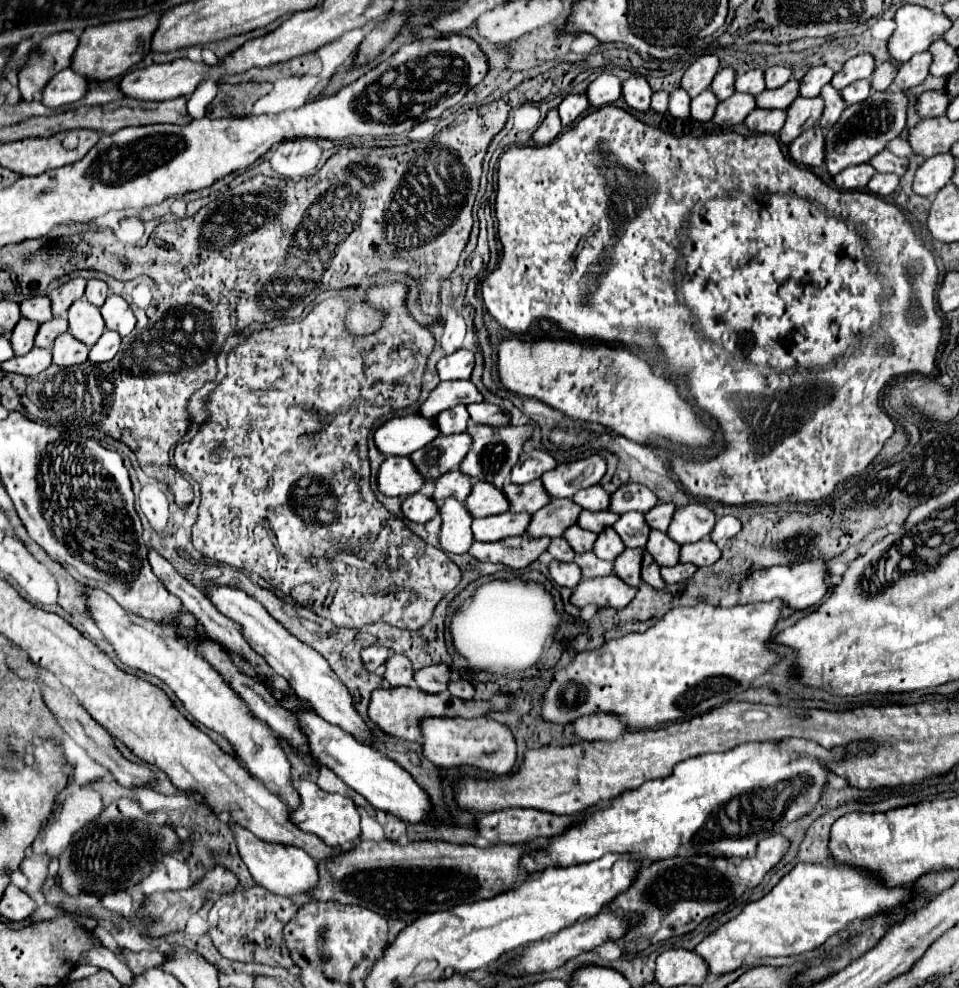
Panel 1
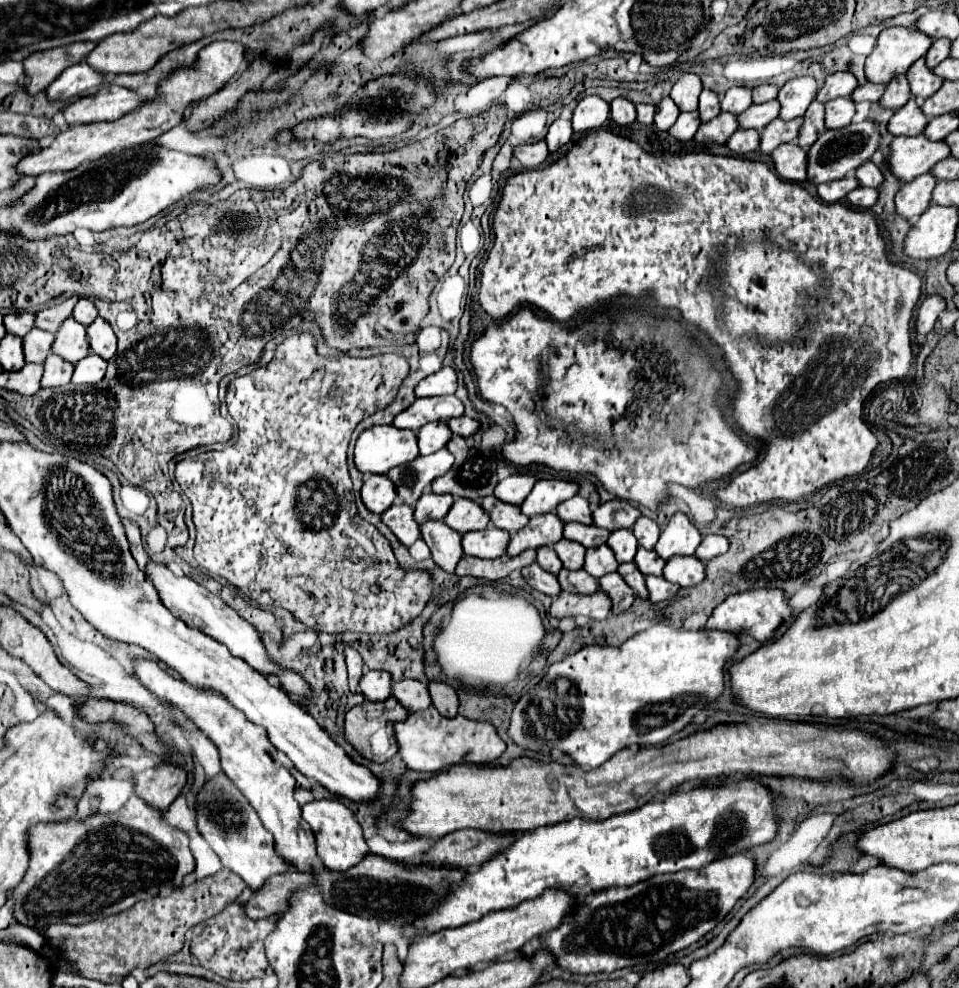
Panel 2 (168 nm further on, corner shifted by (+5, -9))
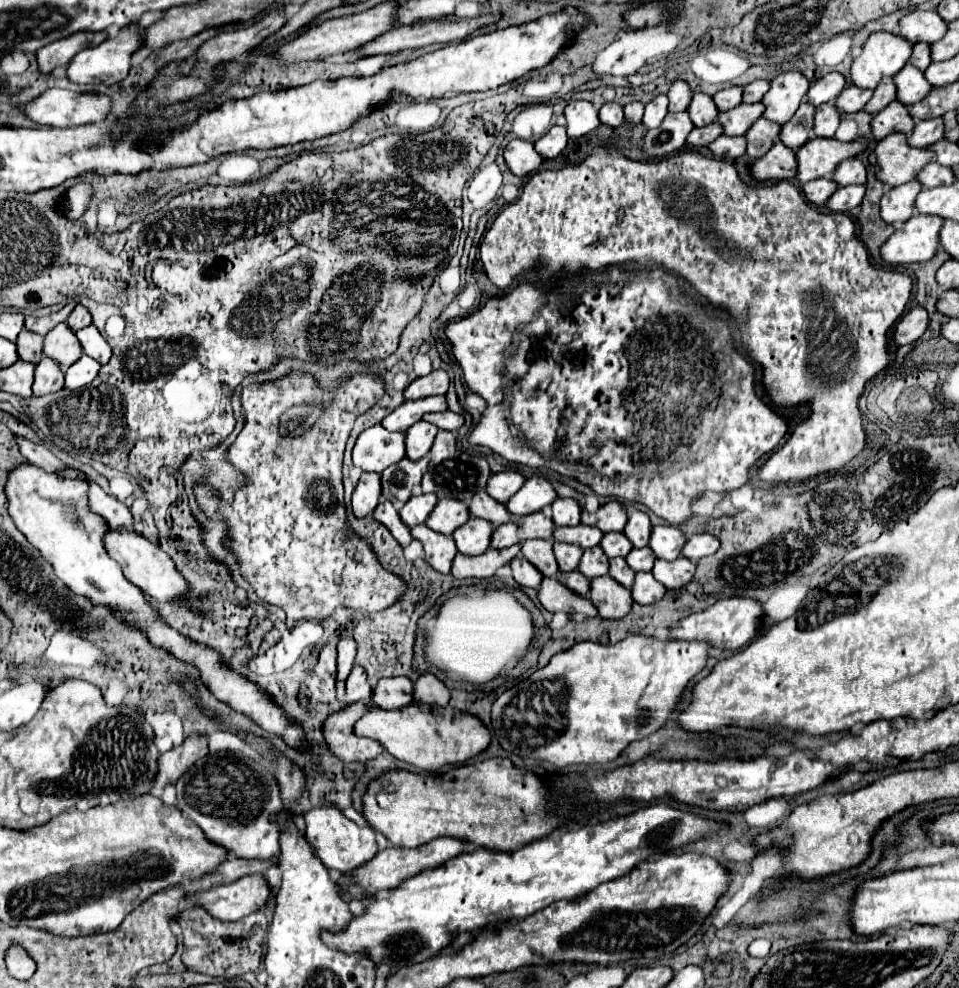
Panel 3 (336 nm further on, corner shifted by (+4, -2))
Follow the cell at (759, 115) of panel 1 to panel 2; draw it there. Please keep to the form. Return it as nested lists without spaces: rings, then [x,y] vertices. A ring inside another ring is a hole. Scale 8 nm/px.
[[[737,129],[725,145],[735,155],[747,155],[759,147],[759,133],[755,129]]]

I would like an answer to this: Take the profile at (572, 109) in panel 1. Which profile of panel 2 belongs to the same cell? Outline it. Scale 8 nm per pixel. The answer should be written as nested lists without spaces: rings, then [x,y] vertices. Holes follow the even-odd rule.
[[[557,119],[551,123],[549,127],[549,133],[547,133],[547,149],[549,153],[555,153],[559,147],[567,145],[573,137],[573,129],[571,129],[571,121],[565,121],[565,119]]]

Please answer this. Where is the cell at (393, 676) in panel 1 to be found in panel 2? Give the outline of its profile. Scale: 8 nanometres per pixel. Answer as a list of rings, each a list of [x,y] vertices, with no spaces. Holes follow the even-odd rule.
[[[367,671],[367,673],[363,673],[363,677],[359,681],[361,695],[367,701],[385,701],[385,699],[389,699],[391,687],[393,687],[391,675],[385,673],[385,671]]]

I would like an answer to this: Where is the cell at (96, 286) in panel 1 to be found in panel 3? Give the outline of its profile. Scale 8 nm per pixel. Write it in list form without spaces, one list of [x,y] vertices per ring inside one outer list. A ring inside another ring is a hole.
[[[76,304],[76,308],[72,310],[72,314],[68,318],[68,326],[72,326],[72,330],[80,330],[80,328],[88,326],[90,322],[92,322],[90,312],[82,304]]]

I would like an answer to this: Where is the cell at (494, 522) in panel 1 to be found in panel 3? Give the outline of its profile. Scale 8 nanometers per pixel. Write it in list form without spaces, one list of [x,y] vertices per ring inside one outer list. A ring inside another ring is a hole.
[[[470,518],[466,522],[466,526],[460,526],[452,534],[452,538],[454,538],[460,554],[478,556],[478,554],[484,554],[490,548],[492,532],[494,532],[492,522],[488,522],[484,518]]]

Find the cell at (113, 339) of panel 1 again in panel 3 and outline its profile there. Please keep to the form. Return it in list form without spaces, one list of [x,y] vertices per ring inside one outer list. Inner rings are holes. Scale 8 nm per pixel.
[[[84,354],[78,362],[74,362],[74,364],[66,370],[66,384],[64,384],[64,388],[68,388],[68,390],[78,390],[78,388],[90,384],[90,382],[98,376],[100,368],[102,368],[102,366],[100,366],[96,360],[92,360],[90,356]]]

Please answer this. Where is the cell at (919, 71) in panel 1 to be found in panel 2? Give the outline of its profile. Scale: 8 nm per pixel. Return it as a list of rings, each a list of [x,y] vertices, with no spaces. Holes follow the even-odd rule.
[[[899,75],[895,79],[889,81],[883,97],[879,99],[879,105],[885,107],[885,109],[899,109],[907,103],[907,99],[911,97],[909,93],[909,85],[907,85],[907,77],[905,75]]]

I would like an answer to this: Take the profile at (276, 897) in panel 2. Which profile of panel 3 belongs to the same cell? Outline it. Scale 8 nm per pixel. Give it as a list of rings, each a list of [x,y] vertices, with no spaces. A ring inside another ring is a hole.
[[[250,874],[232,884],[196,892],[190,896],[190,900],[194,898],[198,898],[198,906],[206,908],[214,918],[240,920],[266,906],[270,898],[270,886],[264,874]]]

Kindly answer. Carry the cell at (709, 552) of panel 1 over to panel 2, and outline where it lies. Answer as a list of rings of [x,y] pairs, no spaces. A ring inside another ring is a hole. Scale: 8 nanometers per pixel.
[[[671,557],[663,567],[663,577],[675,585],[691,587],[705,579],[705,565],[697,557]]]

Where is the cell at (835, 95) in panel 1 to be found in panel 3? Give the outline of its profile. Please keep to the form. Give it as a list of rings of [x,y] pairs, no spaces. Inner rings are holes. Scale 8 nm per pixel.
[[[802,102],[800,108],[796,110],[796,114],[782,126],[780,140],[794,150],[798,150],[804,142],[808,142],[808,138],[812,136],[814,112],[816,112],[816,108],[810,102]]]

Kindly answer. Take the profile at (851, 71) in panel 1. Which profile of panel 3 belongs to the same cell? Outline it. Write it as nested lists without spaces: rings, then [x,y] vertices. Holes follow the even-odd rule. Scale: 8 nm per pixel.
[[[830,72],[810,84],[806,100],[814,106],[820,106],[824,102],[834,102],[838,94],[844,90],[844,86],[846,86],[846,78],[840,72]]]

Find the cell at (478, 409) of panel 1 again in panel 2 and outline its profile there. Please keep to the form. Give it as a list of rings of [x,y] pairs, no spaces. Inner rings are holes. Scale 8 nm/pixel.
[[[455,417],[451,421],[447,421],[447,427],[455,433],[455,435],[461,435],[461,437],[471,437],[475,431],[480,428],[480,423],[475,419],[469,419],[469,417]]]

